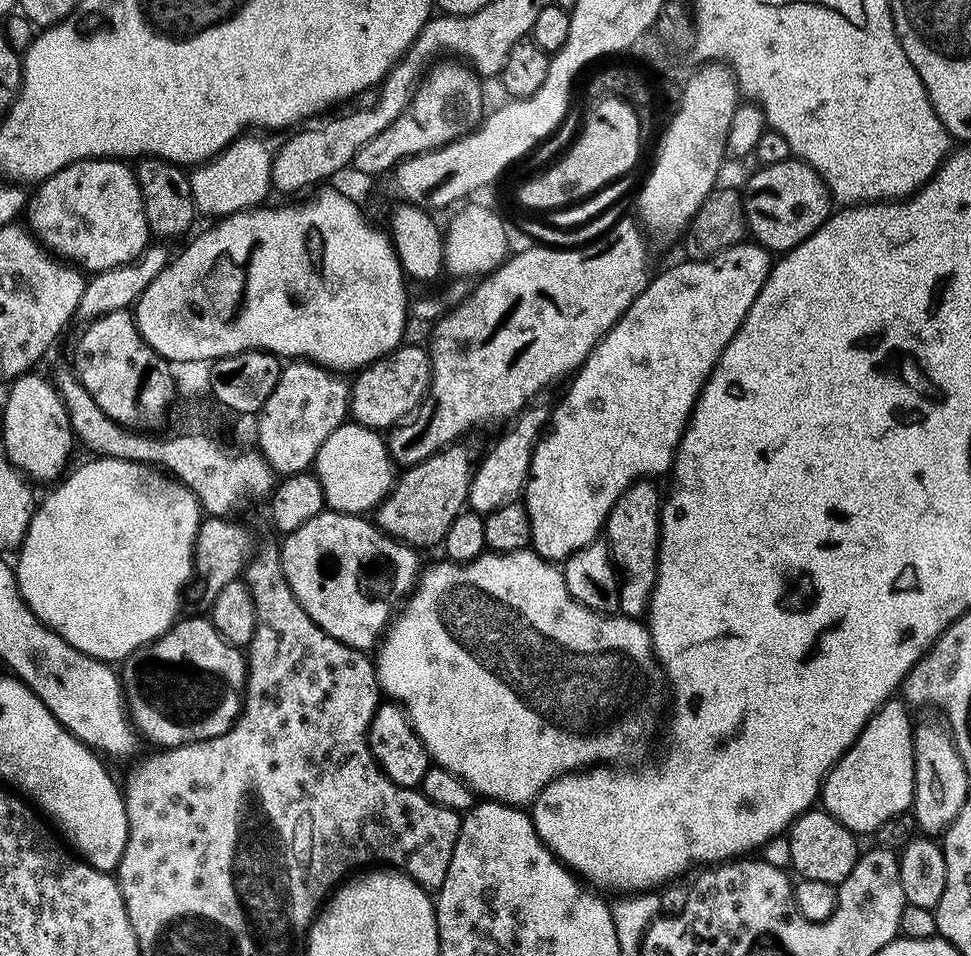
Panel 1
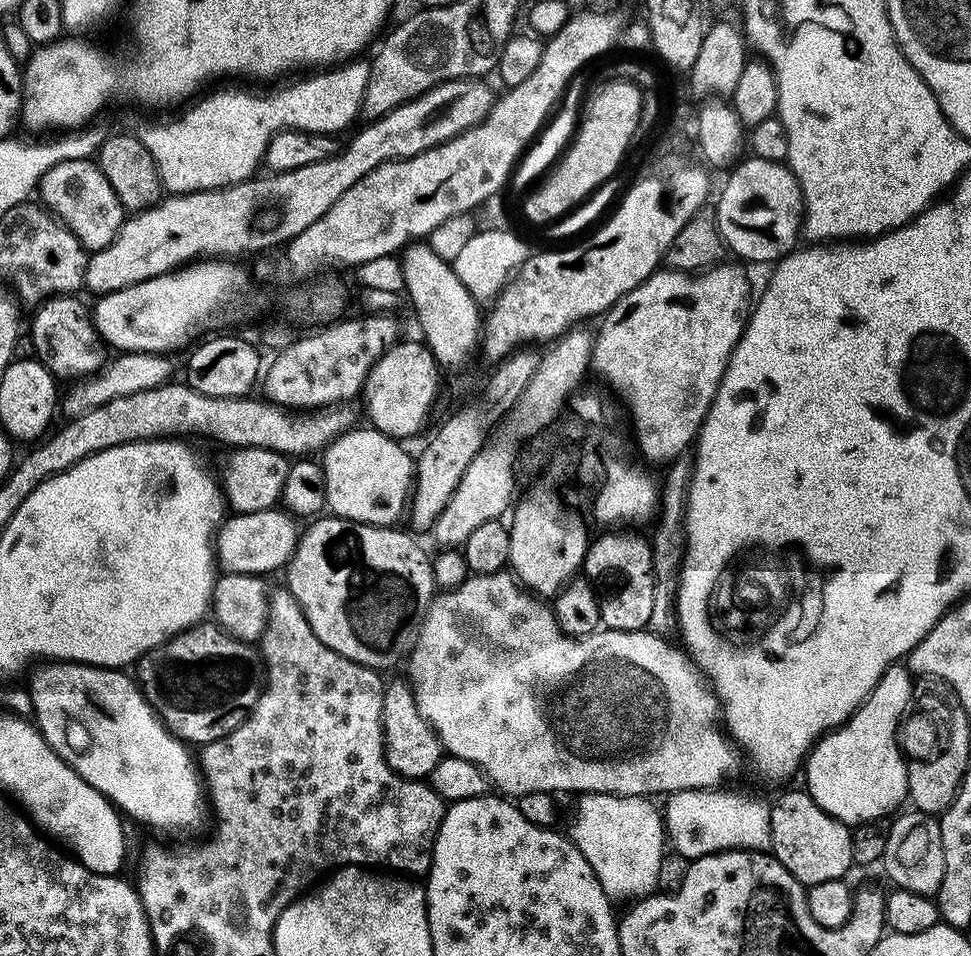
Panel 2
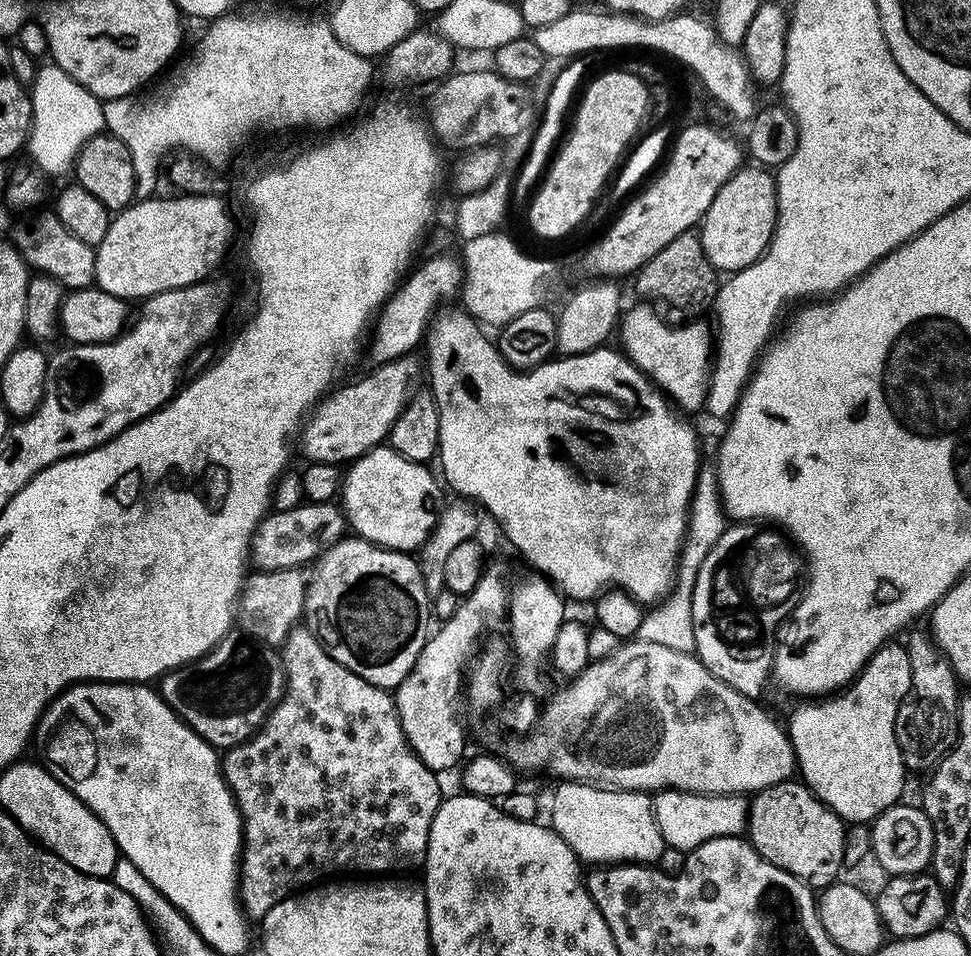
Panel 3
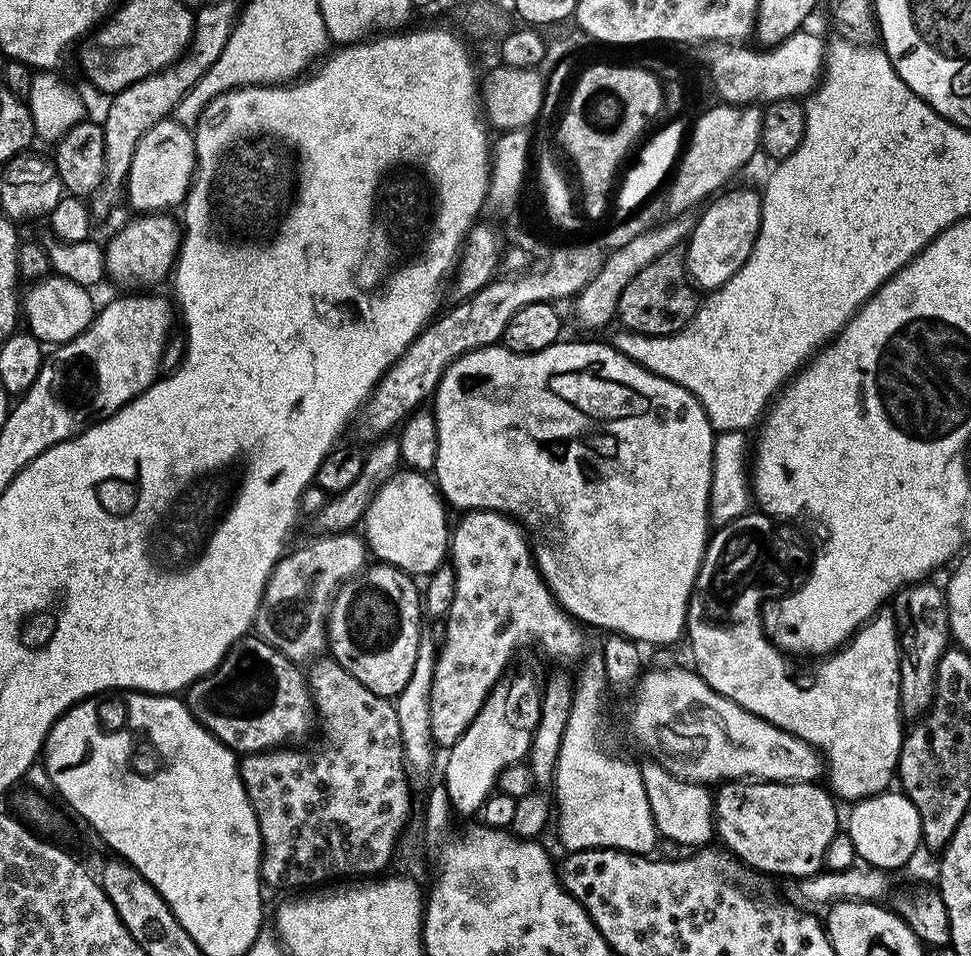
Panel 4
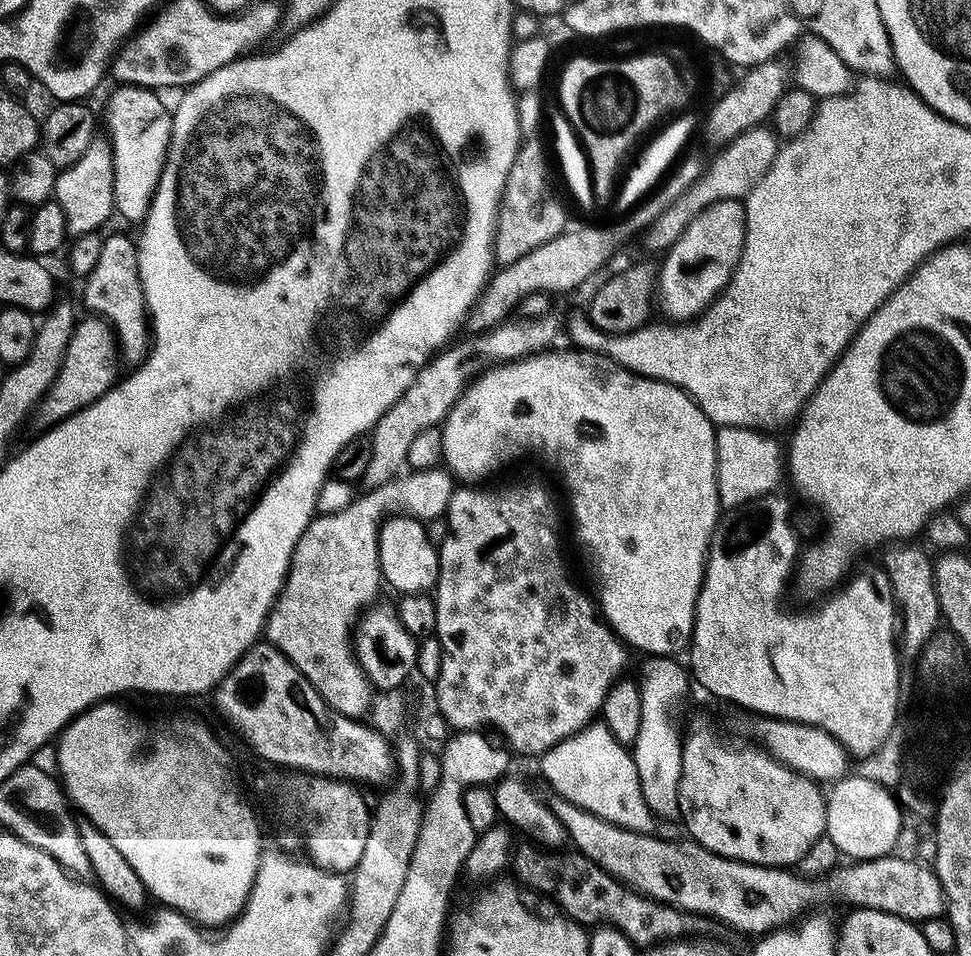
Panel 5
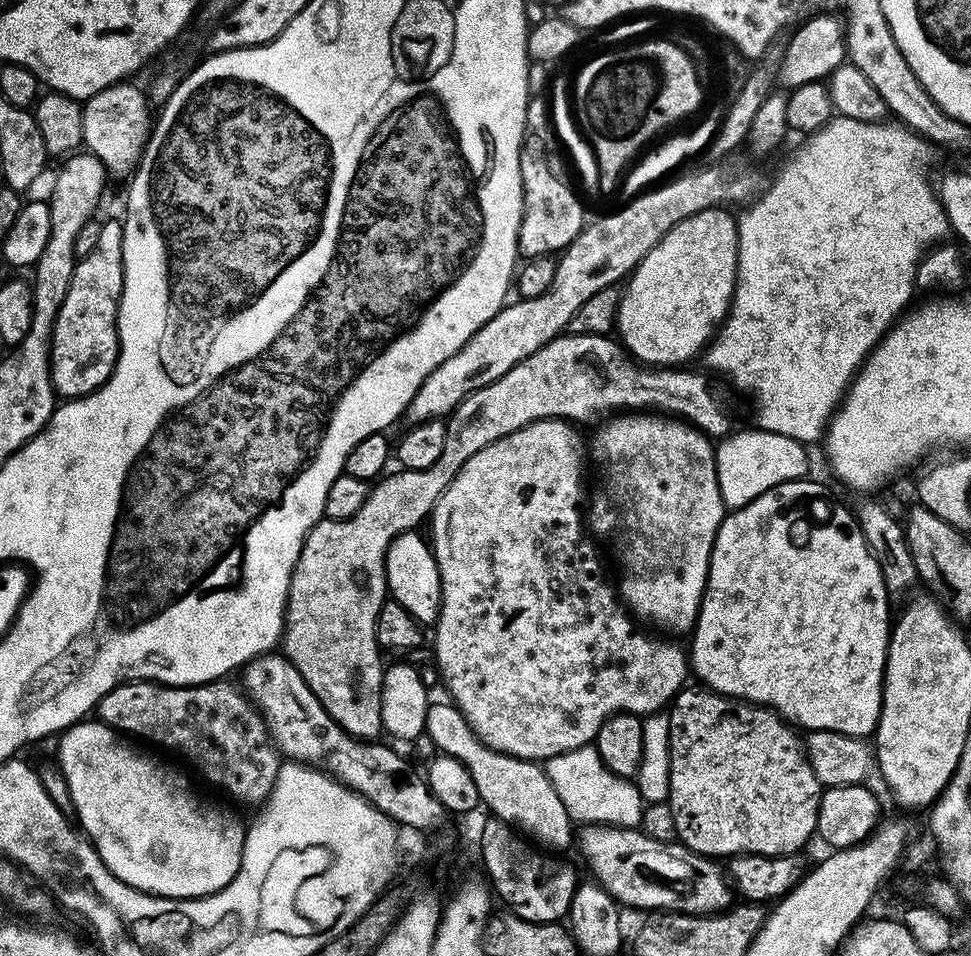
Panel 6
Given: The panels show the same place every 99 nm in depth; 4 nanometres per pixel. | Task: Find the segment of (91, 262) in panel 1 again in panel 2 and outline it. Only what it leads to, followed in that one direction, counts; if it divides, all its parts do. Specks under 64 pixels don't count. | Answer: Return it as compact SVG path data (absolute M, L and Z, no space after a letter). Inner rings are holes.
M91 159L58 162L40 179L38 196L44 207L76 235L89 253L110 246L126 219L126 210L118 194L114 194L114 186L106 182L106 174Z

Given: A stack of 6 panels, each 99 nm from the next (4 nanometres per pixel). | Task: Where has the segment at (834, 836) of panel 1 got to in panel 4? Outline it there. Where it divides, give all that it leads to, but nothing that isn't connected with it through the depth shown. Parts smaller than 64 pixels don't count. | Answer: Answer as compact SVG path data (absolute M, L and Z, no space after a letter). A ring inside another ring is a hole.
M816 782L721 783L714 792L714 832L718 840L720 836L719 843L757 873L795 878L816 875L825 867L827 847L838 831L837 801L827 787L820 786Z

